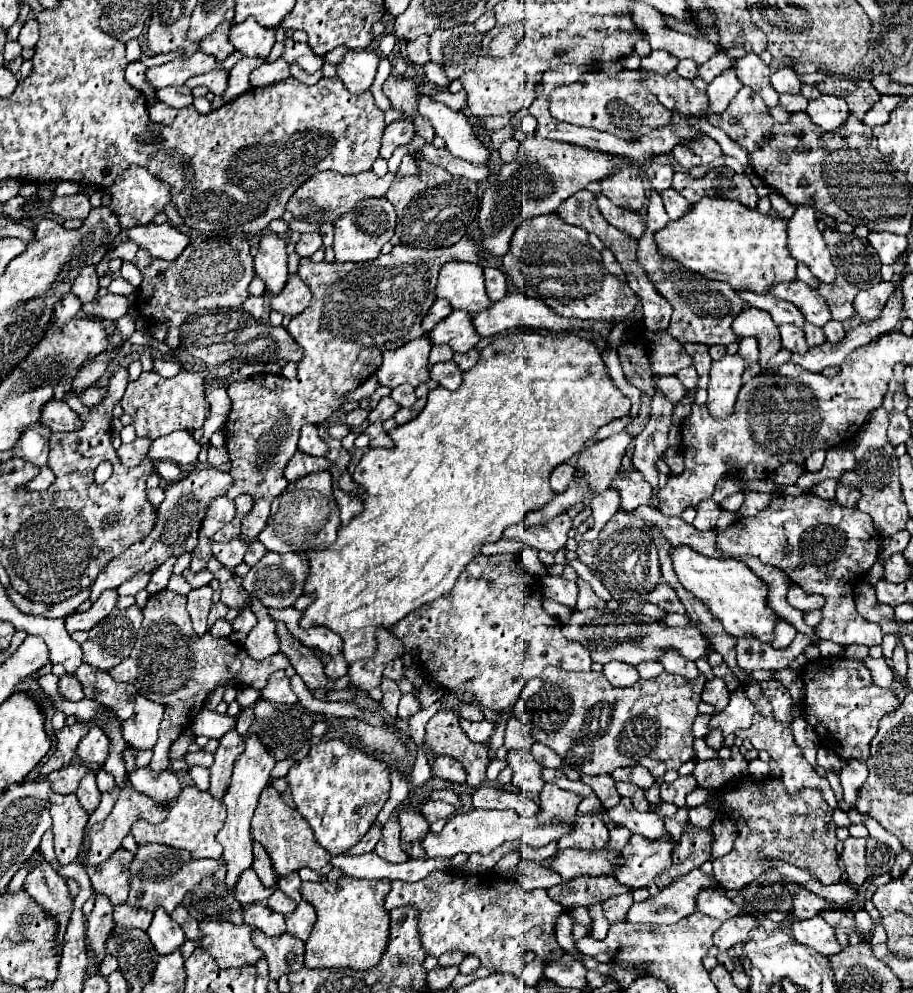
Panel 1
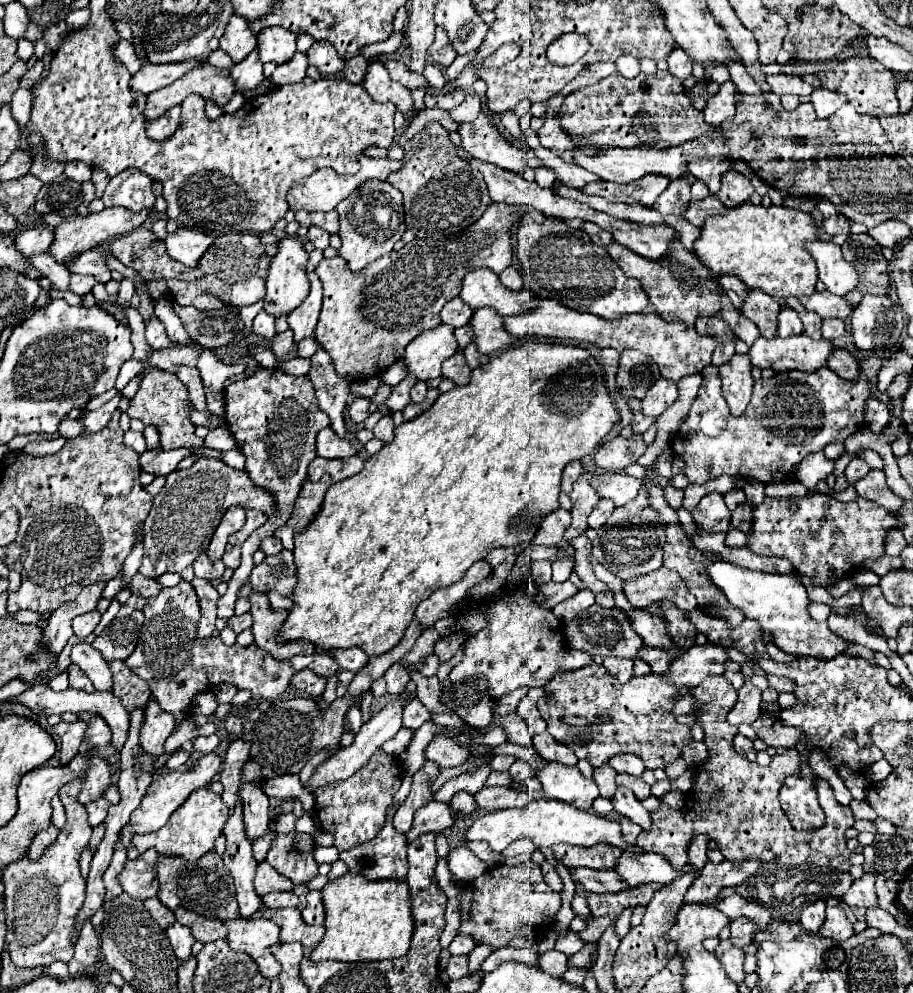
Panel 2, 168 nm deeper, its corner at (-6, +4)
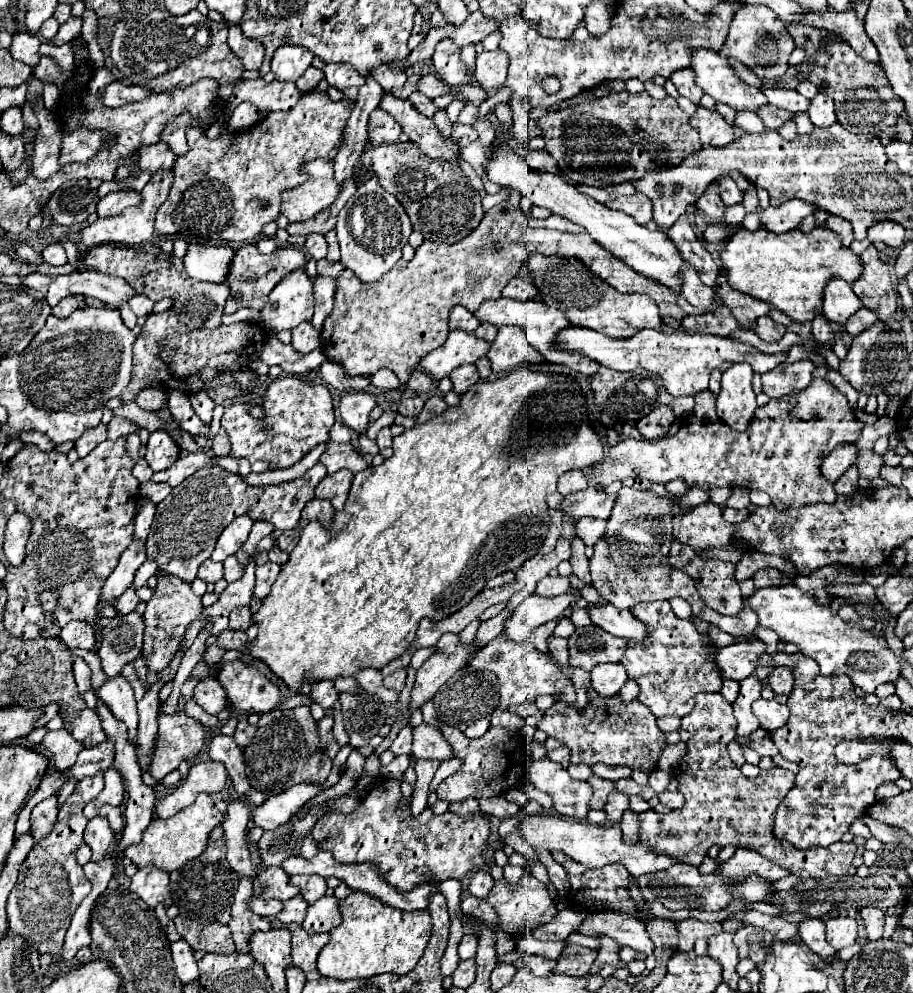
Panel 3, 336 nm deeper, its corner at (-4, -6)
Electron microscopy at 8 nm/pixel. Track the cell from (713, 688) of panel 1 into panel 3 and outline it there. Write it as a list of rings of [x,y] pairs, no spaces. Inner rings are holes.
[[[700,692],[700,694],[696,696],[696,706],[694,706],[694,710],[692,710],[688,716],[682,718],[682,728],[686,728],[686,730],[690,732],[690,738],[688,738],[688,742],[686,742],[688,750],[686,750],[684,758],[680,760],[680,764],[672,768],[672,776],[678,780],[678,790],[680,790],[682,796],[684,796],[684,806],[682,806],[680,810],[672,810],[672,812],[668,812],[668,814],[658,814],[658,812],[654,812],[654,810],[646,810],[646,812],[642,812],[642,814],[640,814],[640,822],[642,822],[642,828],[640,828],[640,840],[648,842],[654,850],[660,850],[662,854],[672,854],[672,858],[680,858],[680,862],[694,864],[694,866],[700,866],[700,864],[702,864],[702,860],[704,860],[704,856],[706,856],[706,852],[708,852],[708,848],[710,848],[712,844],[718,844],[718,846],[738,844],[738,846],[742,846],[742,848],[752,848],[752,850],[756,850],[758,854],[764,854],[768,860],[776,862],[778,866],[788,866],[790,874],[798,874],[798,876],[804,876],[804,878],[826,878],[826,876],[844,876],[844,874],[848,874],[848,870],[850,870],[850,866],[852,866],[852,860],[854,860],[854,856],[856,856],[856,844],[854,844],[854,842],[836,842],[836,844],[832,844],[832,846],[828,846],[828,848],[824,848],[824,850],[820,850],[820,848],[812,848],[812,850],[796,850],[794,846],[790,846],[790,842],[778,840],[778,838],[772,834],[772,830],[774,830],[774,818],[776,818],[776,808],[780,806],[782,798],[792,790],[792,772],[782,770],[782,768],[772,768],[772,770],[766,770],[766,772],[762,770],[756,778],[746,778],[746,776],[734,766],[734,762],[732,762],[730,756],[728,756],[728,748],[726,748],[726,746],[728,746],[728,740],[734,740],[734,738],[736,738],[736,718],[734,718],[734,714],[732,714],[732,704],[726,702],[722,694]]]

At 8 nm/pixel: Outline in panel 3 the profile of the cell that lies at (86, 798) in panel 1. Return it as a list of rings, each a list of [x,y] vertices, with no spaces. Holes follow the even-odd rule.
[[[96,816],[86,826],[84,842],[92,848],[92,862],[100,862],[114,852],[116,834],[108,826],[108,822],[104,822],[102,816]]]

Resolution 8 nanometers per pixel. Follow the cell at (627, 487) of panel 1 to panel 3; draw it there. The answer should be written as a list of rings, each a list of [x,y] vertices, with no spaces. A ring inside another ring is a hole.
[[[588,486],[586,490],[580,490],[576,494],[568,494],[560,508],[564,514],[572,516],[572,518],[584,518],[584,516],[590,516],[590,518],[608,518],[608,514],[612,512],[612,506],[614,506],[614,496],[606,494],[606,492],[600,492],[598,488],[594,486]]]

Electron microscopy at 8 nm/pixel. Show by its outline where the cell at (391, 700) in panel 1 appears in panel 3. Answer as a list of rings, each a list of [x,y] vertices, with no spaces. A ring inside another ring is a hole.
[[[402,668],[402,670],[398,670],[398,672],[384,678],[384,686],[392,688],[392,690],[402,690],[404,682],[406,682],[406,668]]]

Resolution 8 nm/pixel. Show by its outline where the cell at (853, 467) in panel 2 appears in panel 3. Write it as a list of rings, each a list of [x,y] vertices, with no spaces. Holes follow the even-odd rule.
[[[860,450],[858,454],[858,472],[866,478],[878,478],[882,468],[882,458],[874,450]]]

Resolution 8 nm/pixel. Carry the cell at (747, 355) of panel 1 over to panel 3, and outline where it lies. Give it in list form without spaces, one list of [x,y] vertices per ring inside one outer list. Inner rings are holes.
[[[808,360],[794,362],[794,364],[780,364],[776,370],[770,370],[768,374],[762,374],[762,388],[764,394],[770,398],[782,398],[792,392],[804,390],[812,382],[812,370],[814,364]]]

